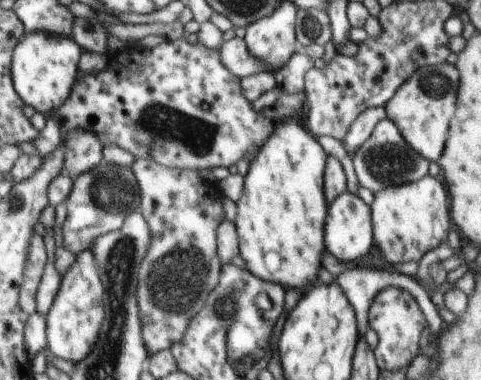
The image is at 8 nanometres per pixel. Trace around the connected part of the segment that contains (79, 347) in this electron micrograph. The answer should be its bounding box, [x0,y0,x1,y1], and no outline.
[45,247,104,363]

